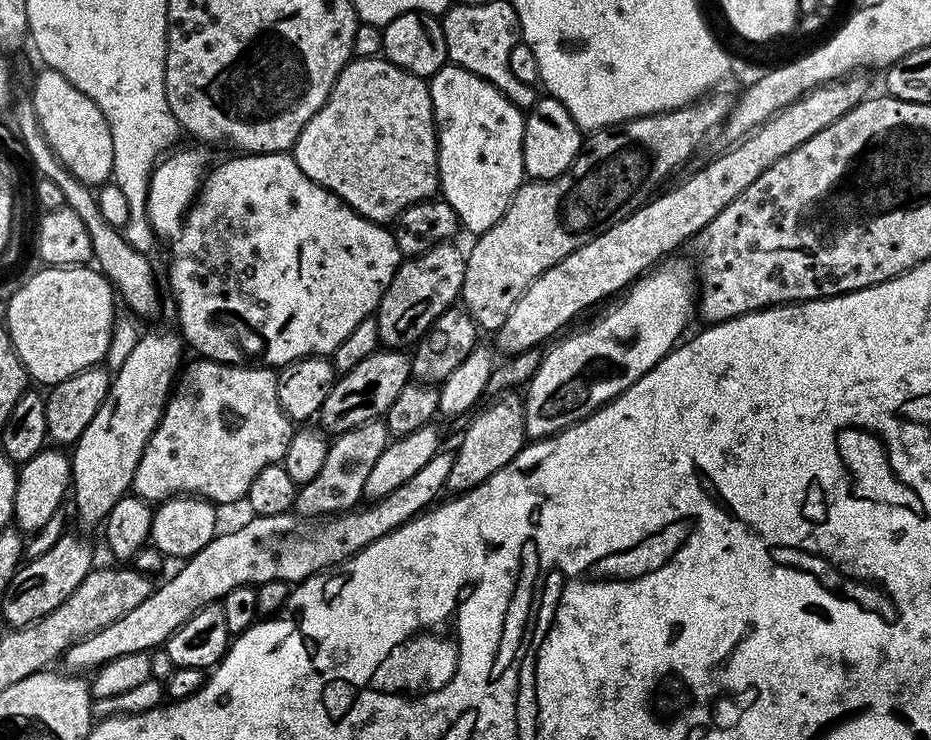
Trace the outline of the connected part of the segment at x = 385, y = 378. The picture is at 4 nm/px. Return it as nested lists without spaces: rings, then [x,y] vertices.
[[[378,350],[370,358],[362,358],[354,370],[343,373],[326,394],[318,413],[318,424],[325,433],[349,432],[371,420],[384,418],[394,400],[412,375],[412,357],[404,350]]]

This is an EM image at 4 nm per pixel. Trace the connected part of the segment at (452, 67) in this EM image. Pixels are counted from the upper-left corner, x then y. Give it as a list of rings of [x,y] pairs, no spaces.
[[[451,62],[433,74],[428,89],[436,123],[439,195],[472,234],[490,230],[526,180],[522,162],[525,113],[490,82]]]

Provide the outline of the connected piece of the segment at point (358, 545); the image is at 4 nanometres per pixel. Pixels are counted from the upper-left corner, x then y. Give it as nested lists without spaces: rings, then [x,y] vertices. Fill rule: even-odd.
[[[441,450],[422,466],[413,478],[398,486],[393,493],[386,498],[371,501],[369,504],[349,509],[328,517],[299,517],[295,513],[284,513],[282,515],[255,516],[242,526],[224,534],[219,533],[198,554],[189,557],[179,568],[172,578],[168,579],[161,587],[160,585],[146,598],[141,605],[124,614],[118,622],[112,622],[110,626],[104,627],[95,634],[87,636],[74,646],[64,651],[62,664],[69,673],[82,674],[84,670],[99,669],[104,663],[120,657],[122,654],[136,652],[150,652],[159,649],[167,643],[169,637],[181,628],[186,621],[197,612],[198,609],[208,604],[217,603],[222,600],[230,590],[243,587],[259,586],[266,581],[286,581],[289,584],[297,584],[311,576],[319,575],[344,560],[348,560],[354,553],[360,552],[370,542],[384,537],[386,533],[411,520],[413,516],[425,511],[432,503],[437,501],[436,497],[440,490],[447,485],[450,470],[453,468],[453,455],[446,450]]]

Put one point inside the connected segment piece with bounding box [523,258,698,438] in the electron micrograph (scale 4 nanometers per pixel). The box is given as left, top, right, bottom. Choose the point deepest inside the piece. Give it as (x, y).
(577, 376)

